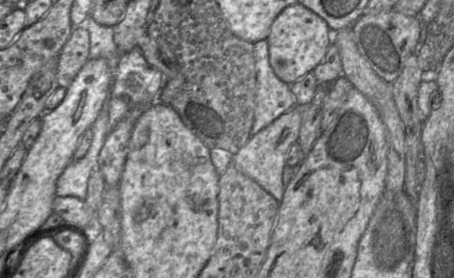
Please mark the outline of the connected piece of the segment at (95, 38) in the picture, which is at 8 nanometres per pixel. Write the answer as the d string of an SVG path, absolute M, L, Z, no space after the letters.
M90 15L84 21L84 27L89 32L89 59L104 58L113 72L114 79L120 56L113 39L114 27L100 25Z

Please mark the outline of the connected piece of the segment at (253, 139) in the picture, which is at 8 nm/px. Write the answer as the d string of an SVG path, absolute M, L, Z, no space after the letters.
M296 104L257 134L251 135L247 143L233 155L232 163L236 168L257 182L279 203L284 193L282 175L286 166L287 153L290 146L298 141L302 114L306 107Z

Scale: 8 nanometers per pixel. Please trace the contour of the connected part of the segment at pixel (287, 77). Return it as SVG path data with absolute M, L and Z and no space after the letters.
M295 3L284 8L274 19L266 38L273 72L288 85L301 79L322 61L332 43L332 35L325 20L303 5Z

